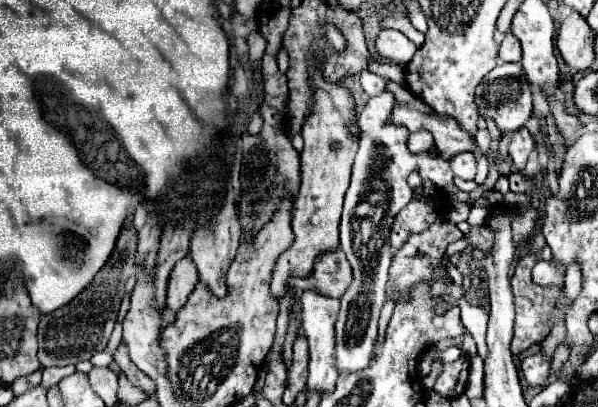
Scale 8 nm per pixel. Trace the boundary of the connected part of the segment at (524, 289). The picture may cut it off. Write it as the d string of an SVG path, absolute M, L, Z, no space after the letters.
M544 246L540 252L530 252L524 254L518 260L516 272L512 276L512 292L514 292L514 304L516 304L516 322L514 322L514 342L512 342L512 350L514 354L526 352L530 346L540 344L546 334L548 334L548 314L554 310L554 304L558 302L560 294L562 294L562 286L538 286L532 284L530 280L530 272L532 266L538 260L554 260L554 254L550 250L550 246Z

